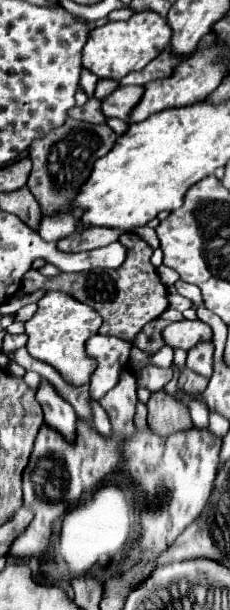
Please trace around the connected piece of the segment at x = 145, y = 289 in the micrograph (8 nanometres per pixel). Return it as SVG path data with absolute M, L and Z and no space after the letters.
M126 232L120 236L120 242L124 242L128 254L124 264L116 270L90 270L90 272L78 272L78 274L60 272L58 276L52 276L52 278L42 276L38 270L30 270L22 280L22 290L24 292L34 292L40 288L62 290L70 294L72 298L94 308L104 318L104 324L100 326L100 334L118 336L134 344L134 338L142 330L142 326L156 320L170 306L168 288L162 284L156 268L150 264L152 248L140 236Z

